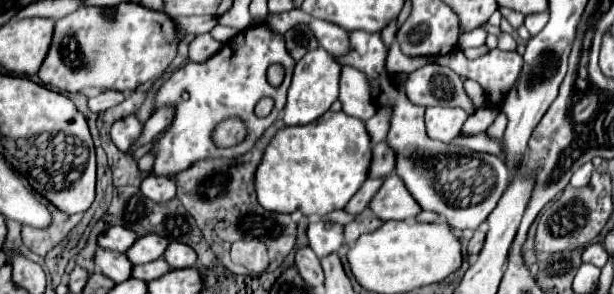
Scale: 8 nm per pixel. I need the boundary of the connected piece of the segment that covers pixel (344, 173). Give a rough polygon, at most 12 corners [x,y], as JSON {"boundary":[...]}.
{"boundary":[[328,111],[284,127],[254,173],[258,203],[324,217],[366,181],[370,137]]}

